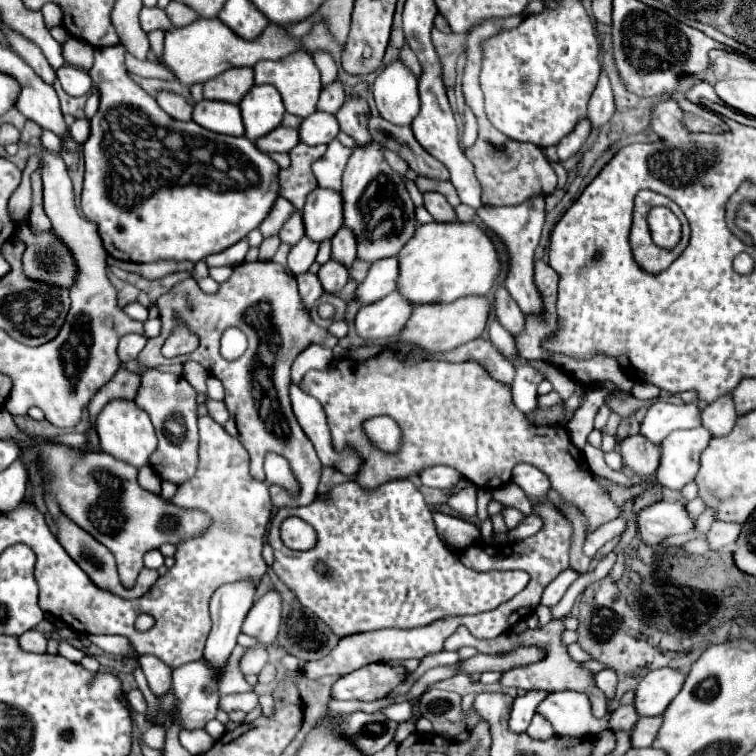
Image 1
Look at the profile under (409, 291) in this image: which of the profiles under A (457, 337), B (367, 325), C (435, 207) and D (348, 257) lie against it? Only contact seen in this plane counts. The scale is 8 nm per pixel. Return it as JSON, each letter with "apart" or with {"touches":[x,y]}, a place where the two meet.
{"A":{"touches":[452,301]},"B":{"touches":[404,297]},"C":{"touches":[446,222]},"D":"apart"}

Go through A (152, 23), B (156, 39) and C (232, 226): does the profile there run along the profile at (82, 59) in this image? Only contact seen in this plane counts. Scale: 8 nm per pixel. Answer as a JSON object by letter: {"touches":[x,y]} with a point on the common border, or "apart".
{"A":"apart","B":"apart","C":{"touches":[93,59]}}

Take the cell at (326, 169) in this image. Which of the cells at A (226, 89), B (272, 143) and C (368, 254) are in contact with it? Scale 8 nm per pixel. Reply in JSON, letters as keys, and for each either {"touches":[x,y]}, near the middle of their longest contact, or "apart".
{"A":"apart","B":"apart","C":{"touches":[344,169]}}

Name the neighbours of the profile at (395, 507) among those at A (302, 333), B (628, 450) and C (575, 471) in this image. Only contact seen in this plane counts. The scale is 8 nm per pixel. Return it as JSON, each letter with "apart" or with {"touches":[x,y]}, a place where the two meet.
{"A":{"touches":[297,506]},"B":"apart","C":{"touches":[379,486]}}

